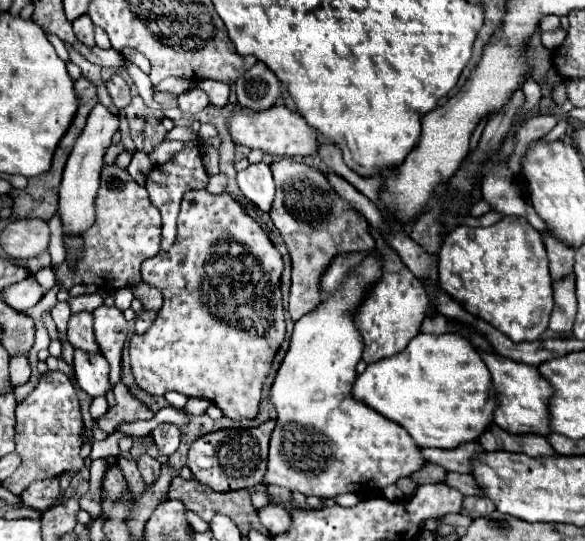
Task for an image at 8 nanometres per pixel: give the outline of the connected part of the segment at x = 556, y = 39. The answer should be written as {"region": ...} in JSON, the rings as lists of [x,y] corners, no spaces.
{"region":[[[558,28],[558,30],[550,32],[542,32],[541,41],[547,49],[553,51],[563,44],[566,35],[566,32],[562,28]]]}

